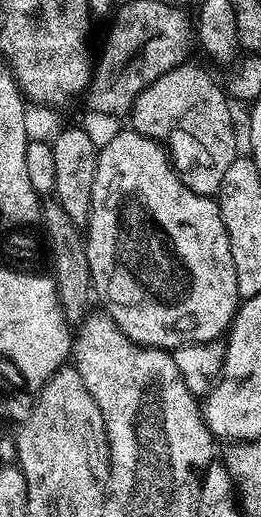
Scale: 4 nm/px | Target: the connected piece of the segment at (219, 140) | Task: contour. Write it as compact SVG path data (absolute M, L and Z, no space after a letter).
M185 62L177 68L172 68L166 74L162 74L162 78L150 82L150 86L142 90L142 94L138 94L130 113L130 121L132 120L130 128L131 131L149 136L150 139L163 145L173 168L187 188L194 190L199 196L215 197L222 186L222 177L226 174L226 169L238 155L236 128L232 125L232 112L228 109L230 100L225 89L221 84L219 86L206 69L192 63Z

